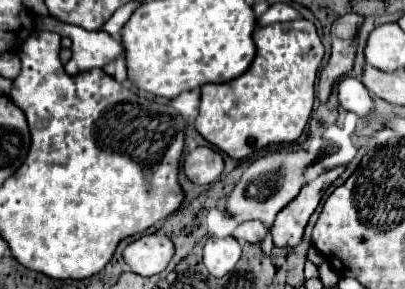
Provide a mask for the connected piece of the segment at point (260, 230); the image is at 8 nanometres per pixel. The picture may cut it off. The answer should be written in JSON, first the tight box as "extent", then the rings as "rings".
{"extent":[233,220,267,244],"rings":[[[251,220],[251,222],[239,224],[235,228],[235,232],[233,232],[233,238],[237,238],[239,242],[251,242],[251,244],[255,244],[255,242],[261,242],[265,238],[265,234],[267,234],[267,228],[261,222]]]}

